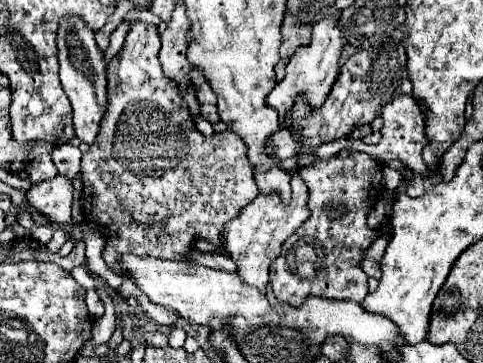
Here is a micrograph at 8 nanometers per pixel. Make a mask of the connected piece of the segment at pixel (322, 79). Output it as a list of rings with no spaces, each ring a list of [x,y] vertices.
[[[324,17],[314,27],[310,45],[308,47],[300,47],[296,51],[296,55],[286,65],[286,77],[266,97],[266,105],[274,107],[278,111],[282,127],[286,123],[286,115],[290,113],[290,109],[294,107],[294,103],[296,103],[296,99],[300,95],[304,97],[304,101],[306,101],[306,105],[310,109],[318,109],[326,101],[326,97],[328,97],[328,93],[332,89],[332,83],[338,77],[338,69],[340,69],[338,61],[340,61],[340,51],[342,49],[344,49],[344,39],[342,39],[340,29],[336,29],[336,19]]]

